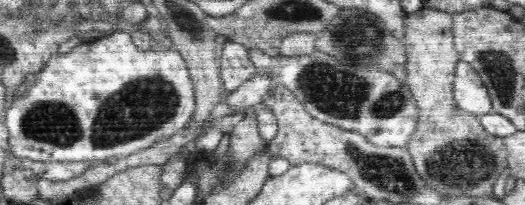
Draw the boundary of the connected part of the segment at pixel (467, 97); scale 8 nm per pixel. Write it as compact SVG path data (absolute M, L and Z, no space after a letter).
M460 62L456 69L456 78L454 80L454 97L456 102L455 107L460 110L462 114L469 111L474 115L482 115L491 113L494 110L491 97L489 96L484 82L475 73L475 71L471 69L471 67L465 65L465 62Z

